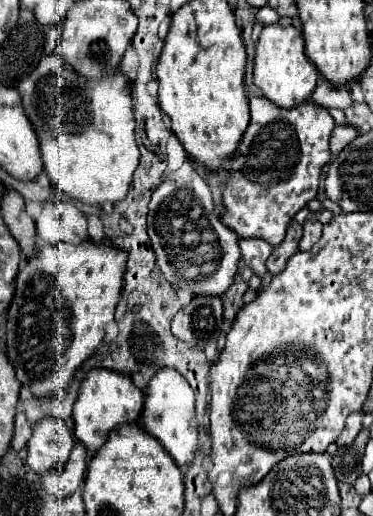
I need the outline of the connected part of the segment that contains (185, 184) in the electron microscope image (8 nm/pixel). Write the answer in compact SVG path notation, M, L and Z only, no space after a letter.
M187 157L185 163L177 171L167 173L163 183L153 191L153 197L149 203L149 215L147 215L147 231L151 237L151 247L157 255L157 265L163 271L165 279L175 289L189 289L193 297L197 295L221 297L233 285L235 275L239 271L239 261L241 261L239 235L227 225L223 225L219 215L215 213L211 191L205 181L205 169L199 161Z

